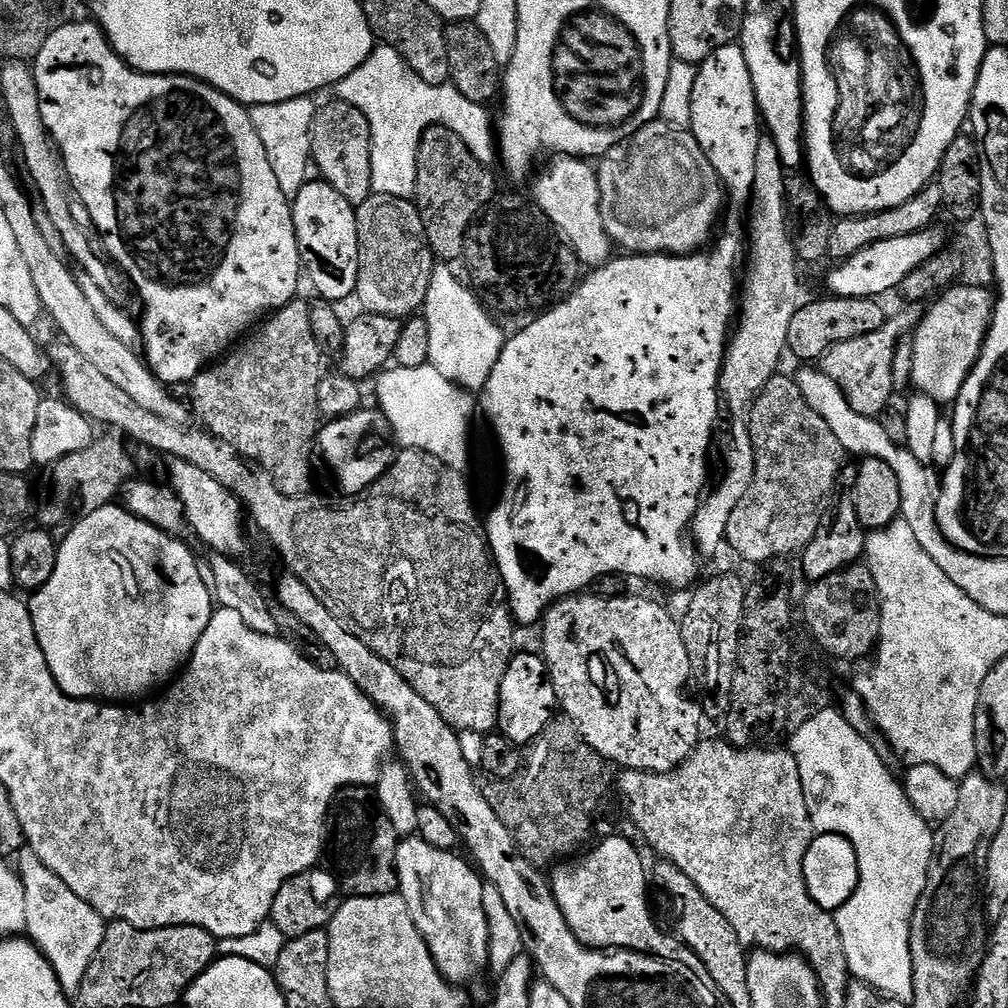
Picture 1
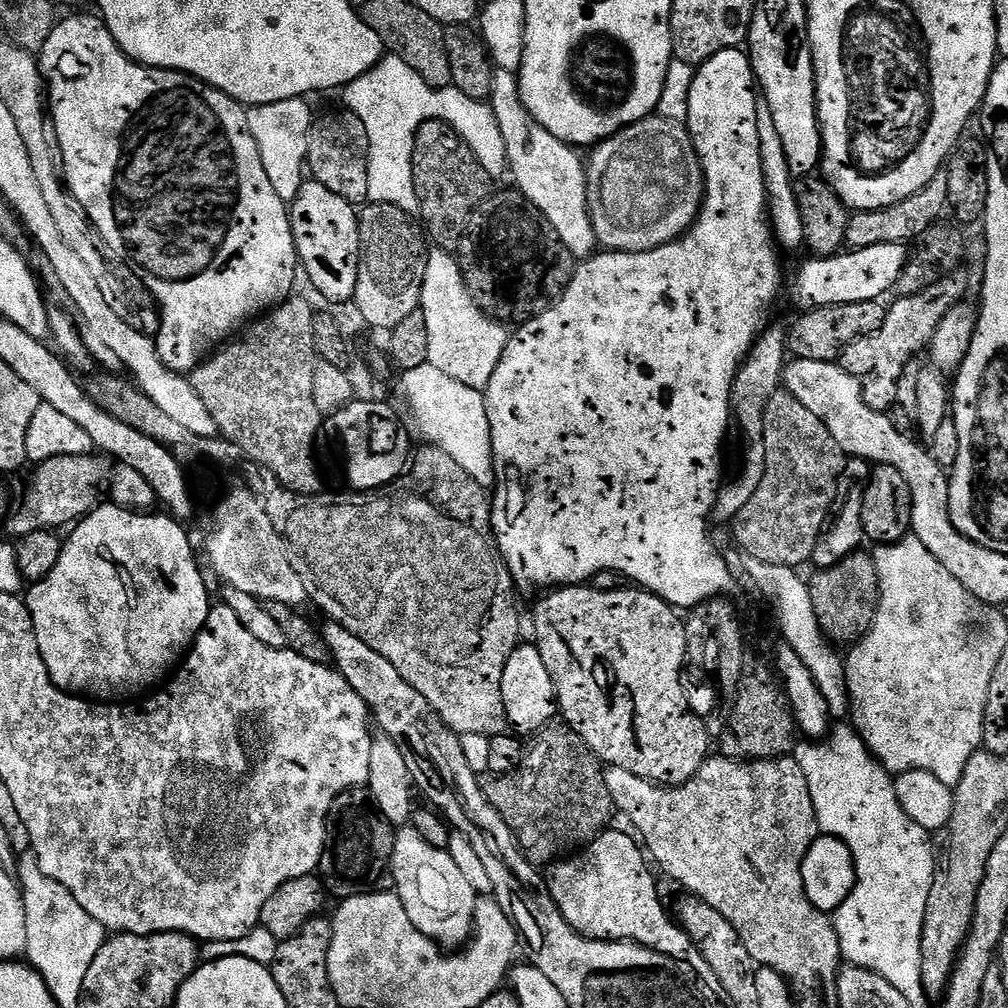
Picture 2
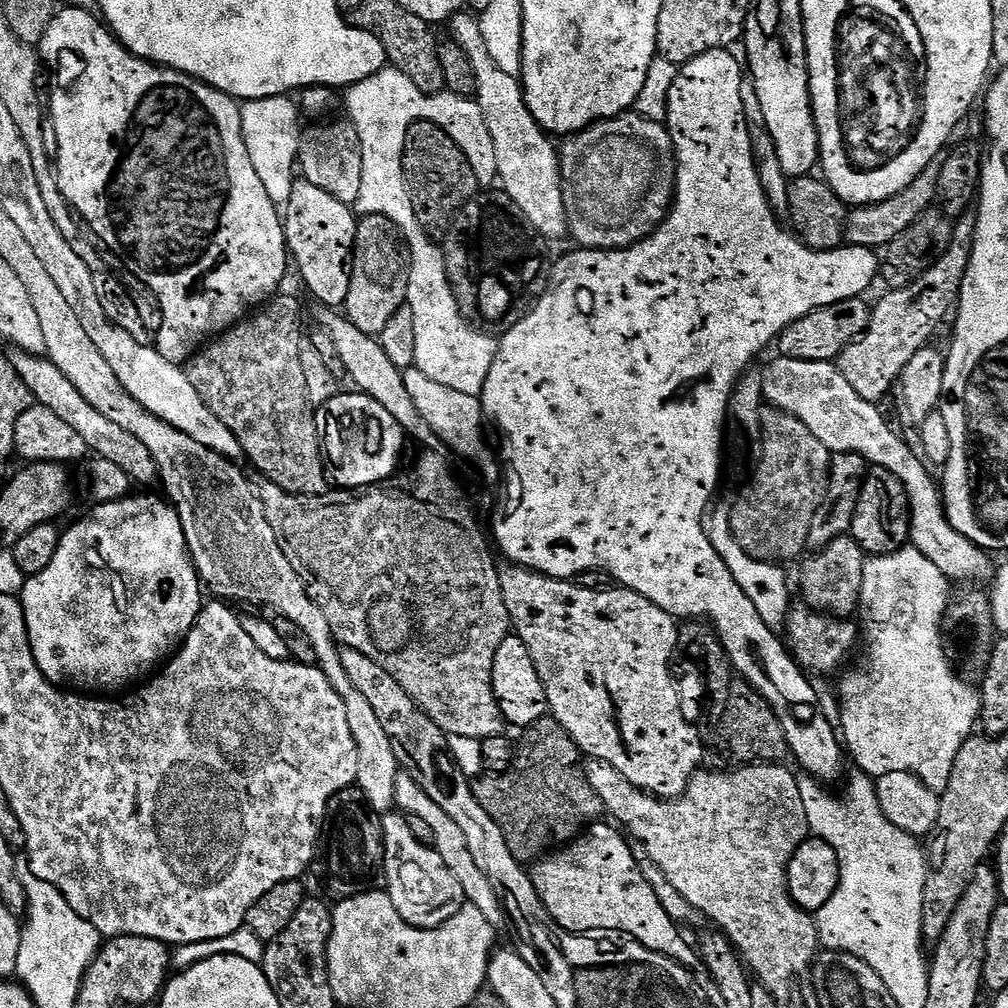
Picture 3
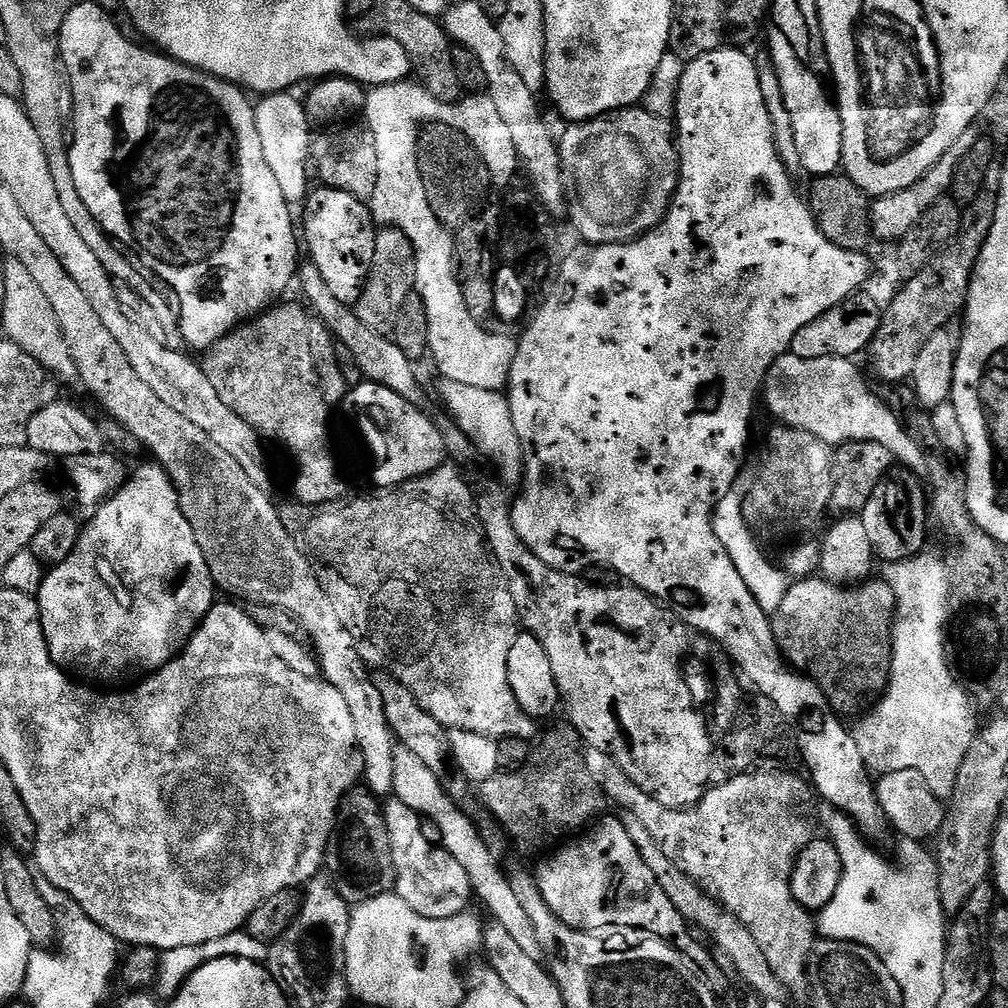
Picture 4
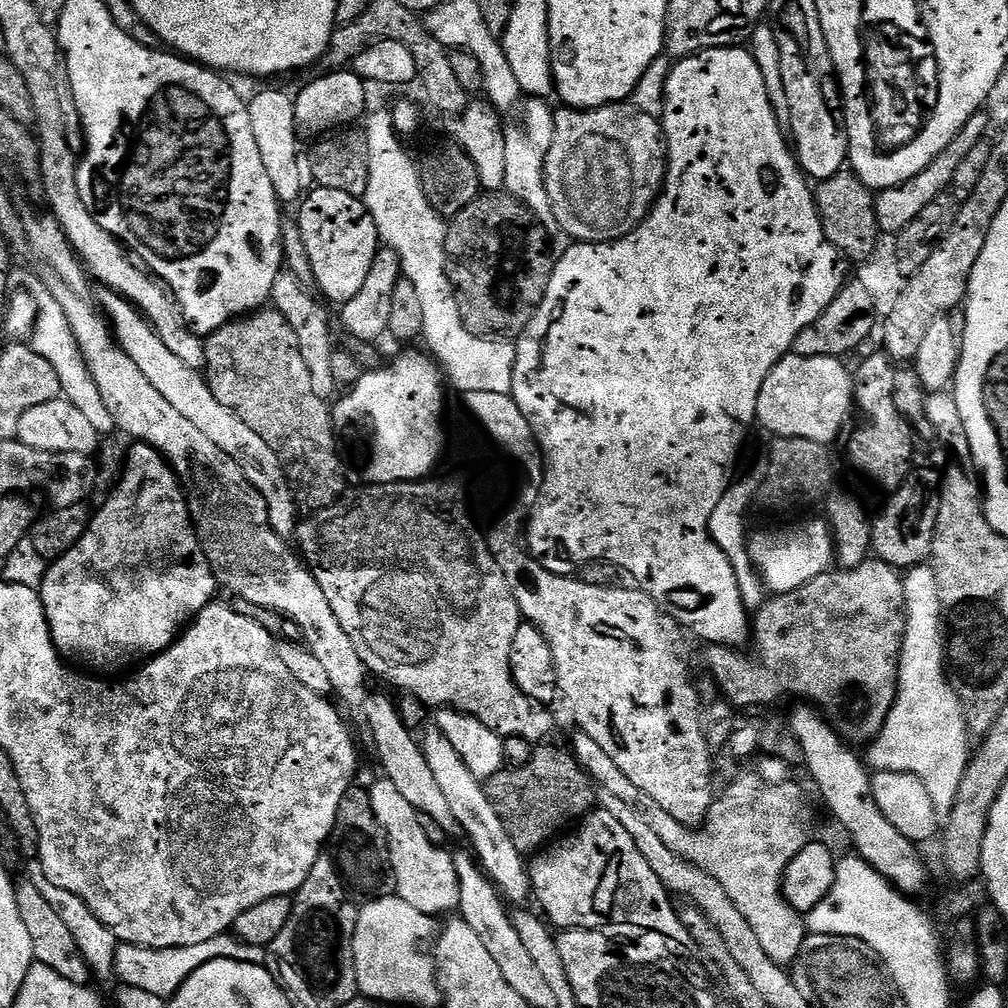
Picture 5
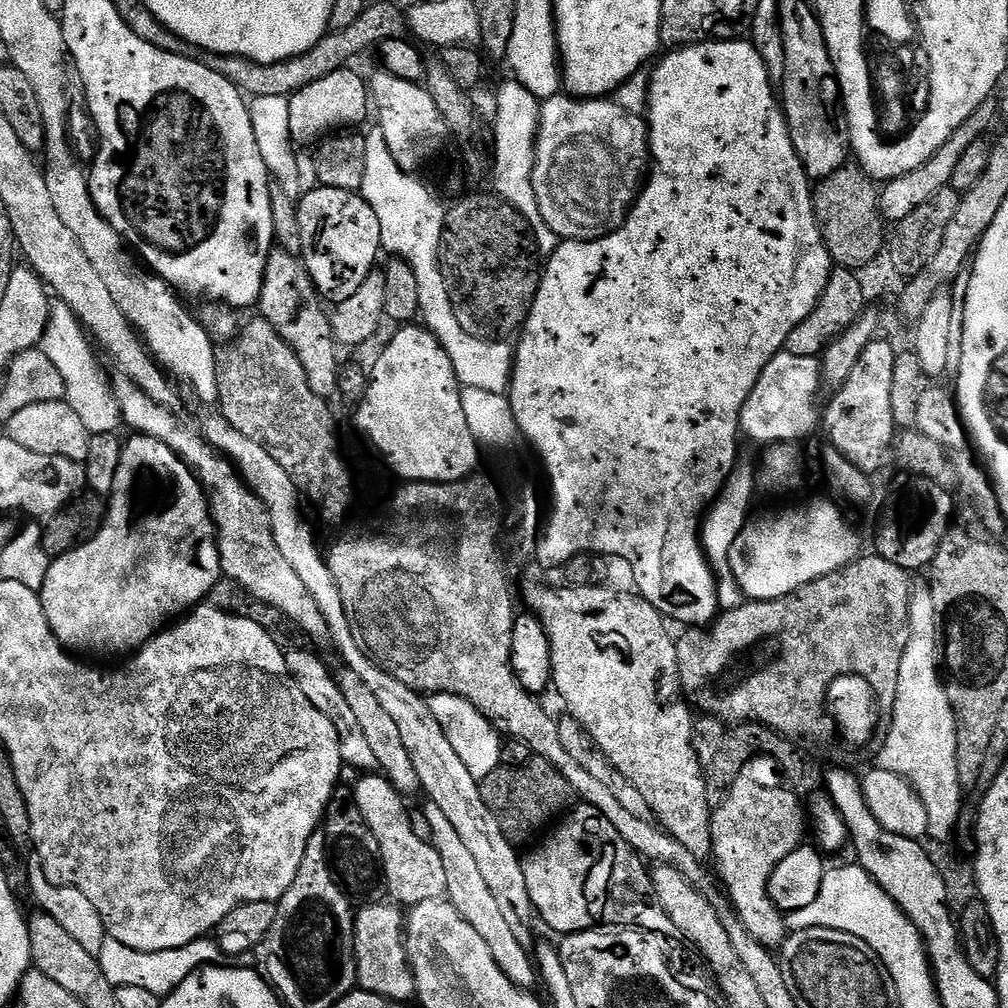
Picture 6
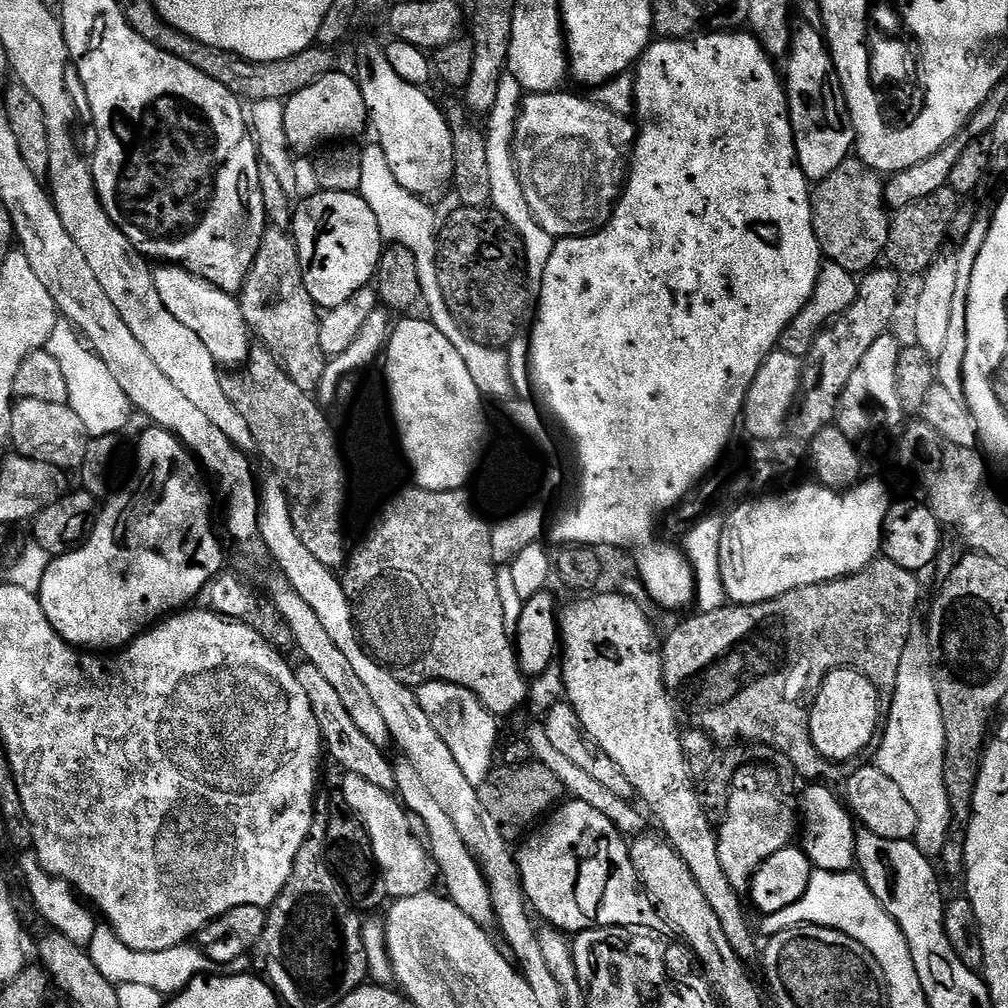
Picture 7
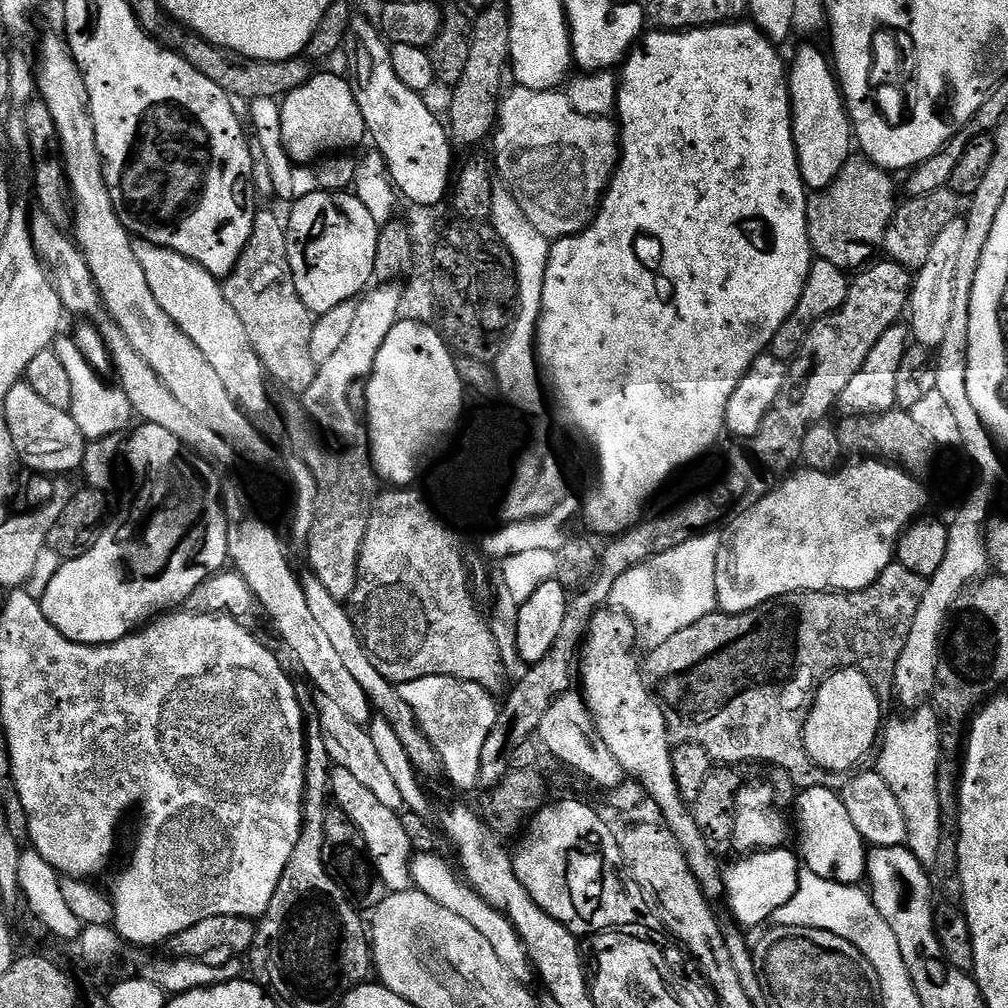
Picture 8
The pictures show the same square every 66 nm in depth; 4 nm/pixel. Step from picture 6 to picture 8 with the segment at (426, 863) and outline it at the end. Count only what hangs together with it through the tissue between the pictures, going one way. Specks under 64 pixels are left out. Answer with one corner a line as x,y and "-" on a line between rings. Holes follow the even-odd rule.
333,767
330,773
330,796
335,807
340,808
354,822
354,826
362,834
364,844
368,848
368,856
376,868
376,873
382,878
389,893
406,892
413,887
412,858
413,850
410,838
406,838
406,830
402,830
401,813
390,810
350,774
350,770

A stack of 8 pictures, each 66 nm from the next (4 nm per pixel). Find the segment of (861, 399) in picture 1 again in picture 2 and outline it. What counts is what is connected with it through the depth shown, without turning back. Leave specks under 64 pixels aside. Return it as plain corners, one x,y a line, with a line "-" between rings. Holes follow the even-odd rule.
957,270
934,282
934,286
926,286
926,290
918,294
893,299
893,304
887,305
884,320
878,330
850,342
850,346
846,346
841,352
838,363
860,384
861,398
866,406
876,412
889,411
888,407
895,402
896,395
900,392
900,375
911,362
912,355
929,347
941,318
953,305
961,303
967,297
964,295
968,292
968,280
962,273
963,271

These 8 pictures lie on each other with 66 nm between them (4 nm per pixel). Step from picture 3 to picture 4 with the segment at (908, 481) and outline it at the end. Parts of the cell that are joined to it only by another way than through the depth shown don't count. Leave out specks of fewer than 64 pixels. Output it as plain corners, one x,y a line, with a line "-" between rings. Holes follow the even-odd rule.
791,354
779,356
774,366
768,371
768,378
762,385
762,404
768,407
768,412
773,416
773,421
781,425
797,428
803,432
814,434
822,442
833,446
848,446
853,442
869,440
890,450
893,461
905,464
912,472
920,474
928,471
928,458
925,449
916,445
916,440
903,428
901,417
891,407
888,408
868,389
866,381
860,377
860,372
855,368
851,359
842,358
798,358

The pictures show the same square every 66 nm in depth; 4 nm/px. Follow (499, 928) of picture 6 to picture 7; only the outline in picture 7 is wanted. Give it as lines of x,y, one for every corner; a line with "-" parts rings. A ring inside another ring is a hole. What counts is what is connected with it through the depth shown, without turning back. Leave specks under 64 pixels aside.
400,758
395,761
394,767
396,770
396,792
400,803
411,815
422,818
423,824
426,825
426,834
428,835
426,847
439,879
440,876
444,879
445,889
443,888
443,891
448,899
454,902
454,906
458,906
458,910
462,910
462,914
466,914
466,918
474,918
474,922
478,922
481,926
488,926
488,923
491,925
496,916
487,880
481,872
479,861
467,848
466,842
462,840
461,834
458,834
458,829
450,820
449,815
437,805
437,801
433,799
417,771
410,766
410,762
405,758

